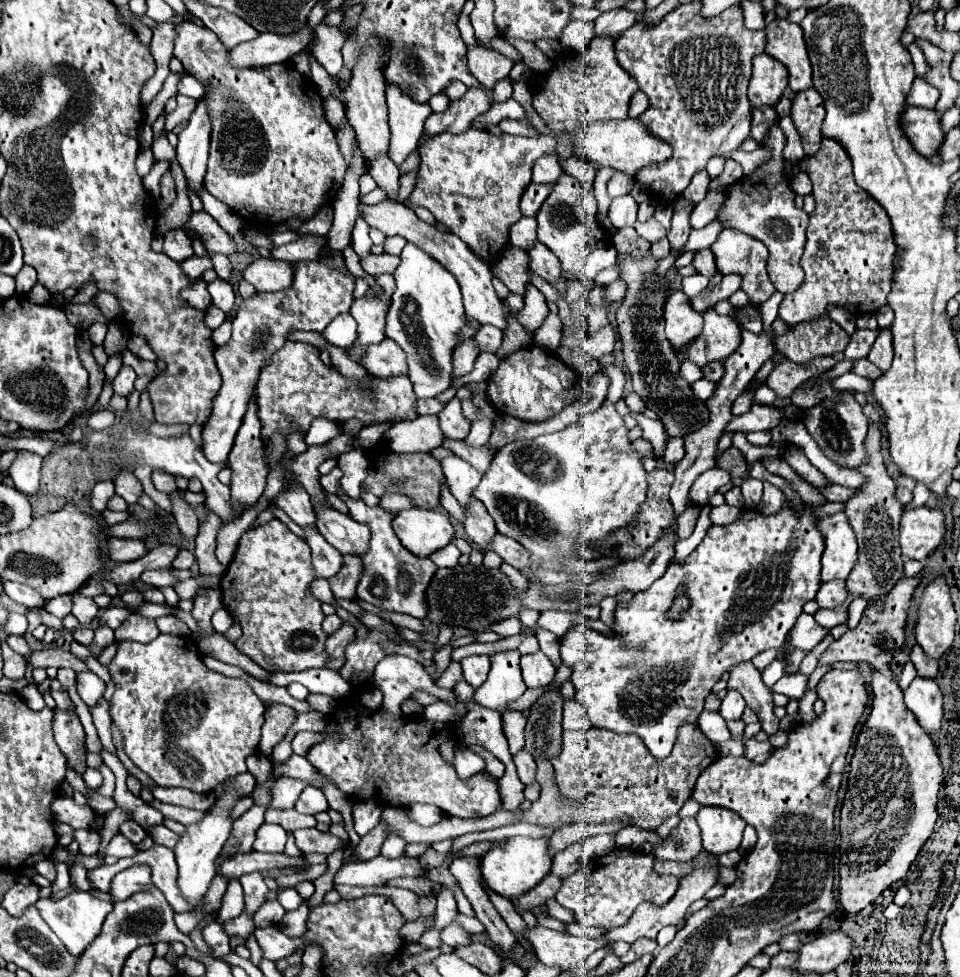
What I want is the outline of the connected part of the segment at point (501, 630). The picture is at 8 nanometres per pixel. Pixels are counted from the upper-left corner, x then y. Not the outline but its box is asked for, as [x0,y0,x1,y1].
[490,617,521,637]

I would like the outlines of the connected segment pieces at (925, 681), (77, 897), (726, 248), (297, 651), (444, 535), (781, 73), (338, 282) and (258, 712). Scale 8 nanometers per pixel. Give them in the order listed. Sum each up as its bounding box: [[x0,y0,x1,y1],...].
[[905,677,943,737],[37,893,113,957],[711,229,775,303],[221,519,329,671],[393,507,453,557],[749,53,789,107],[203,259,353,463],[109,633,263,793]]

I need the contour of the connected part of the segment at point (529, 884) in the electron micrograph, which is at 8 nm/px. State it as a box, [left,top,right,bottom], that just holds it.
[481,837,553,897]

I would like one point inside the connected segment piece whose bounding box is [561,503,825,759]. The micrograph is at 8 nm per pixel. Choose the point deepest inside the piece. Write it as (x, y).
(743, 600)

